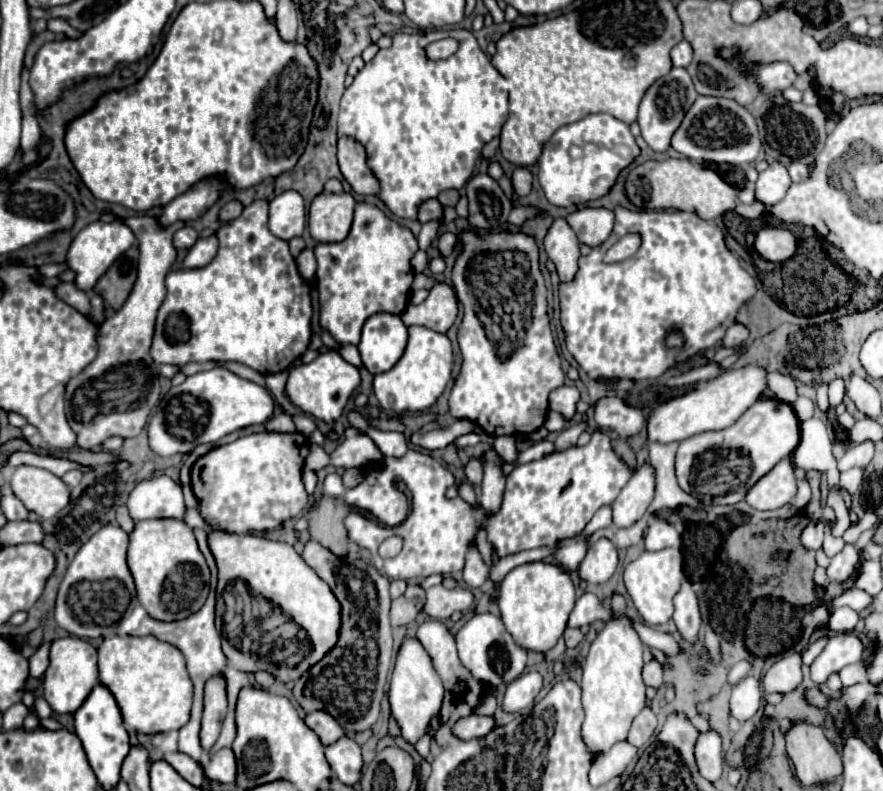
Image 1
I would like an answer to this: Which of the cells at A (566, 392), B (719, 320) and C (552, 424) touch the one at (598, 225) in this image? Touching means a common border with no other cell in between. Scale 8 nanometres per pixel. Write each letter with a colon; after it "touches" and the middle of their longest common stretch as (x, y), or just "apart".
A: apart
B: touches (610, 232)
C: apart

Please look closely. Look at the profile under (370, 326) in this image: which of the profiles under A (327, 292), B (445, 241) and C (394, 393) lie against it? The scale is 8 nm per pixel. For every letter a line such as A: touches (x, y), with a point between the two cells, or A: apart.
A: touches (369, 317)
B: apart
C: touches (400, 356)

